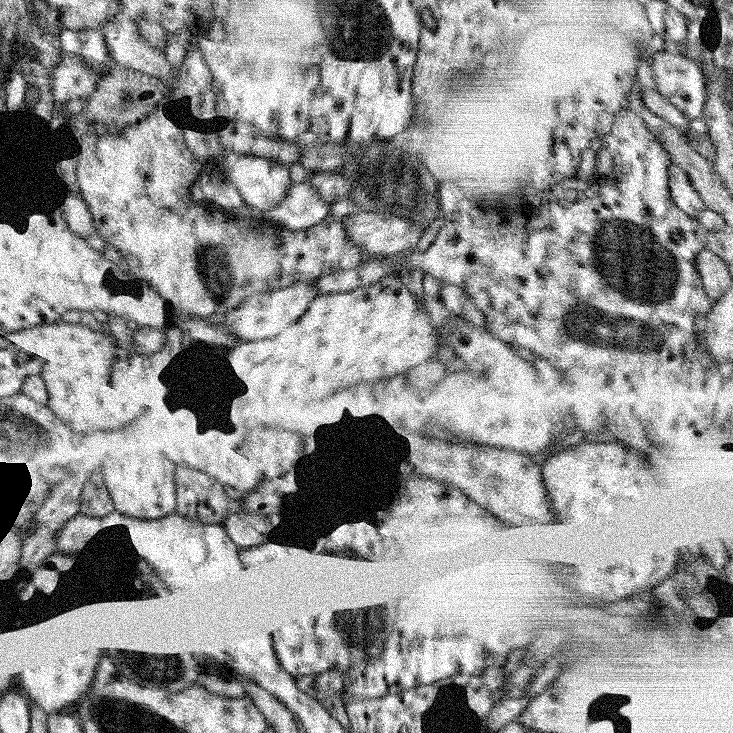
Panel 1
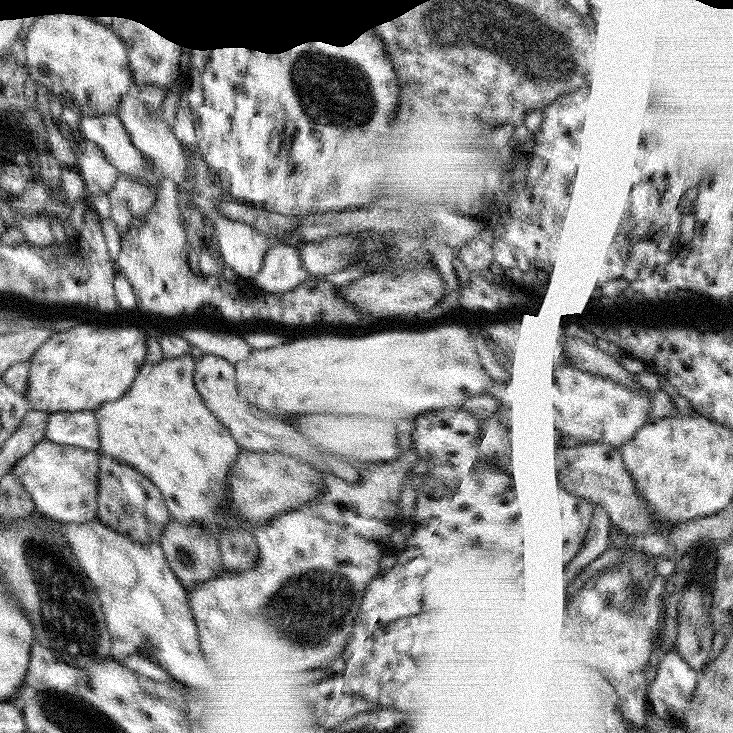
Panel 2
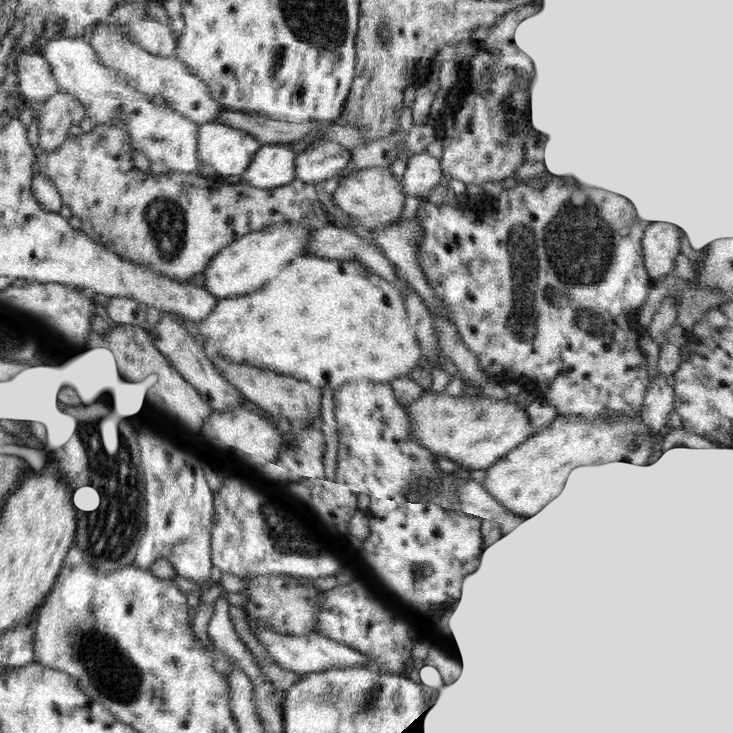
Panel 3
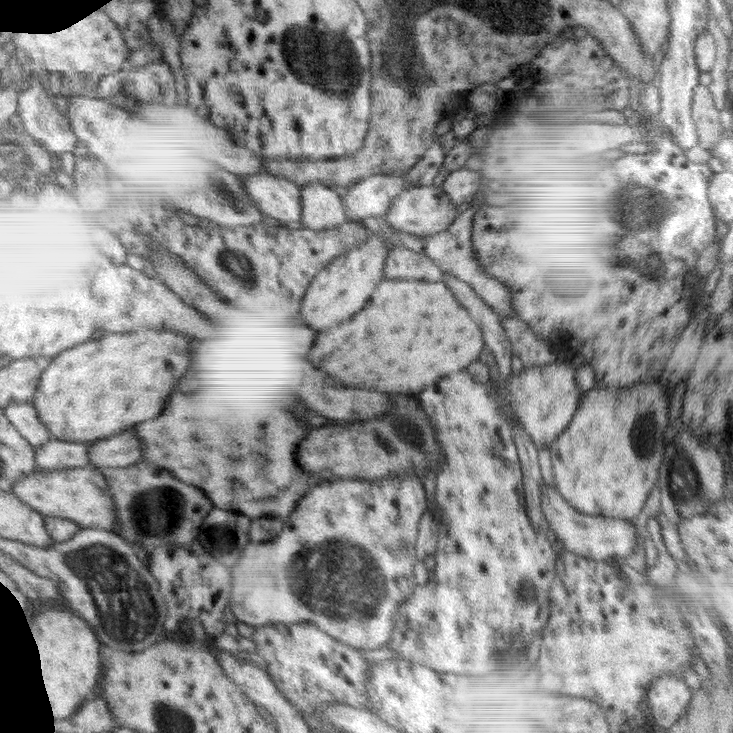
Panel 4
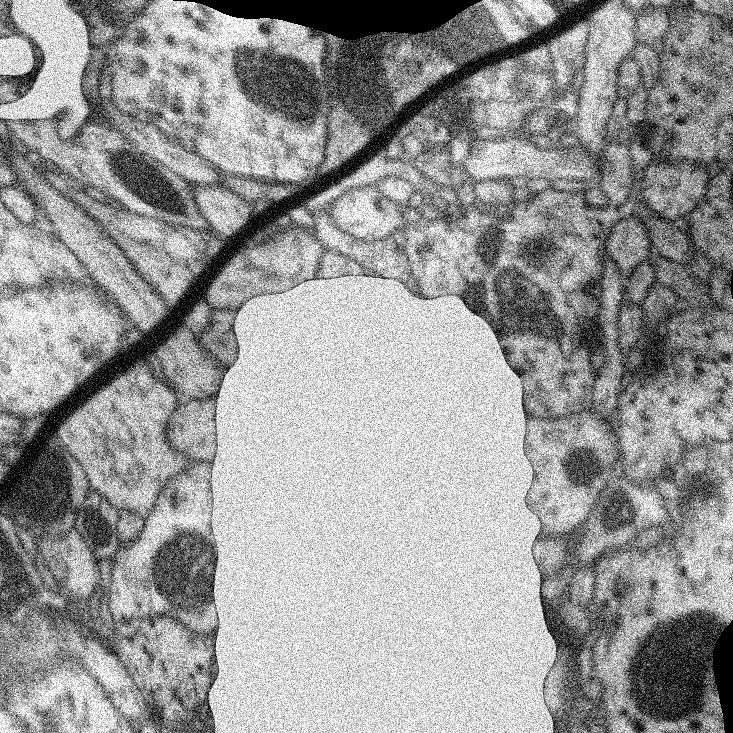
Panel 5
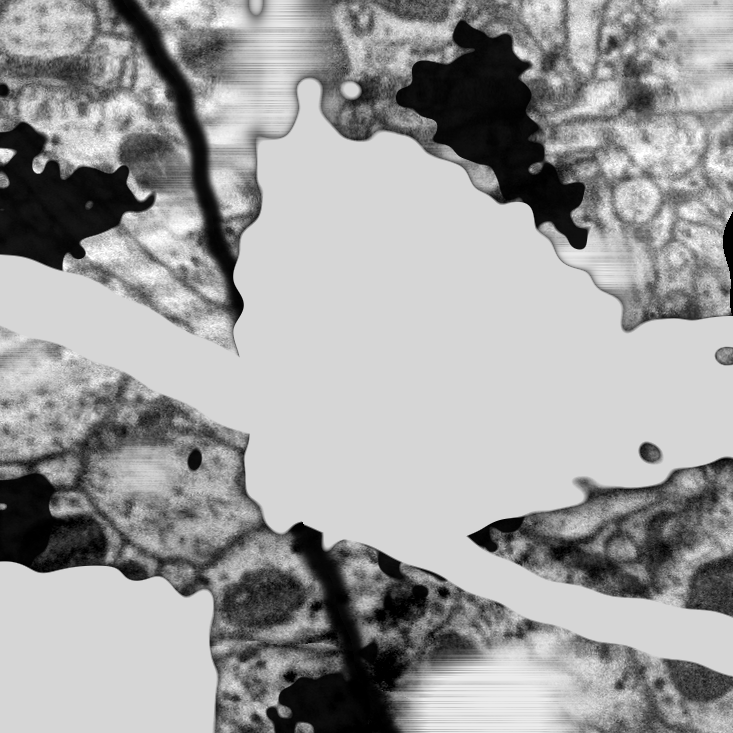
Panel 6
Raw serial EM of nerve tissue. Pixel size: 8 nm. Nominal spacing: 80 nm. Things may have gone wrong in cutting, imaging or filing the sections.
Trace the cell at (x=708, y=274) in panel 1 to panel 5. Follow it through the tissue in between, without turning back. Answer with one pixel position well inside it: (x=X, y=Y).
(x=628, y=244)

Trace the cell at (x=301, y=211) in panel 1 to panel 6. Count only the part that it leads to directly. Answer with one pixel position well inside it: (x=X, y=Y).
(x=226, y=196)

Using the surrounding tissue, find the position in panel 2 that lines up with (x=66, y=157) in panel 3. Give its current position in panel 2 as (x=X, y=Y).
(x=137, y=254)

